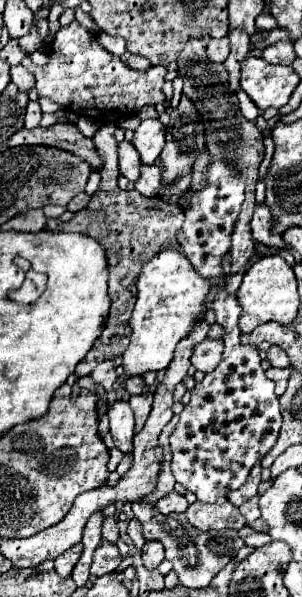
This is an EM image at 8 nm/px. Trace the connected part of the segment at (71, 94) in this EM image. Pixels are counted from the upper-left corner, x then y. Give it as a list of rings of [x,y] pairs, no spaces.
[[[77,20],[57,32],[53,48],[49,52],[49,62],[45,66],[23,66],[35,76],[35,90],[39,96],[57,102],[69,112],[93,118],[97,122],[115,122],[121,116],[139,112],[143,106],[155,106],[167,100],[163,94],[167,68],[151,66],[149,70],[141,72],[125,66],[119,56],[109,54],[105,48],[101,48],[97,38]]]

